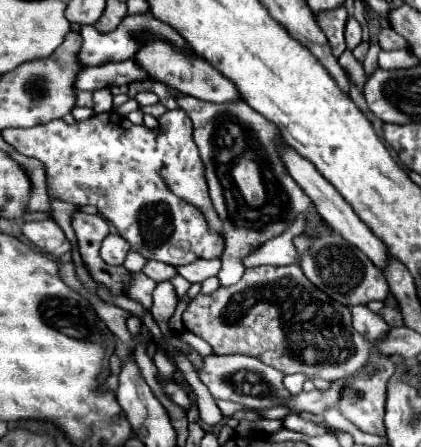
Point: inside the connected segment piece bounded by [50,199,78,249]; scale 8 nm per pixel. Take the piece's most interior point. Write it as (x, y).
(62, 210)

